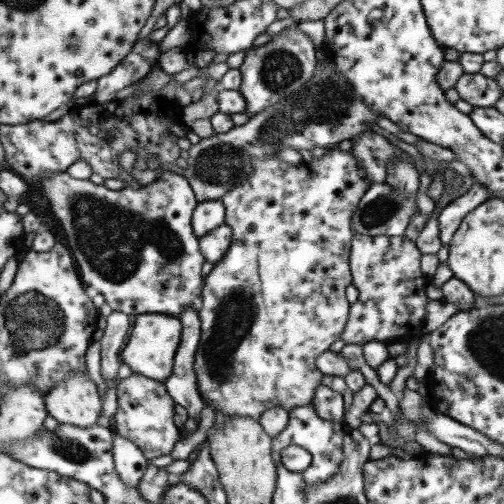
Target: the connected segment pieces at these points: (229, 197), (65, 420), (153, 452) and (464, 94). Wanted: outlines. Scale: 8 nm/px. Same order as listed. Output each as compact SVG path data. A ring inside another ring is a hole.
M328 147L326 154L324 156L321 156L320 158L314 158L313 160L310 160L310 162L302 160L302 162L298 165L291 166L289 164L285 164L284 161L278 159L278 154L276 152L276 157L269 158L263 152L263 155L261 157L253 157L250 161L253 164L253 173L249 174L247 179L240 184L240 186L236 185L230 192L226 192L225 195L221 198L221 201L223 202L223 205L225 206L225 223L232 227L232 240L230 243L230 246L228 247L228 250L225 252L224 258L222 260L219 260L217 263L214 264L215 268L208 274L208 276L205 277L204 282L204 290L202 290L202 298L199 301L199 318L201 321L201 338L200 338L200 344L198 344L198 348L196 348L196 355L194 355L194 368L196 371L197 376L197 383L198 383L198 390L201 394L201 397L203 398L203 401L206 402L206 404L209 407L212 407L214 411L222 412L227 417L234 417L234 416L246 416L252 418L254 421L260 421L260 416L264 411L275 408L275 407L283 407L286 409L286 411L290 412L292 411L292 408L294 407L300 407L301 405L308 405L310 403L313 403L313 398L316 392L316 389L321 385L321 380L323 377L323 372L320 372L318 370L318 367L316 366L316 358L320 356L320 354L323 354L324 352L329 351L329 348L334 342L340 339L340 335L344 333L345 324L349 320L349 310L350 310L350 303L348 303L348 300L345 298L345 291L348 286L352 285L352 276L351 271L349 268L349 254L351 249L351 240L353 237L353 230L351 227L351 216L354 214L356 207L358 206L358 203L360 202L360 199L362 196L364 196L364 193L368 190L368 187L370 186L371 182L363 175L363 172L361 171L361 168L359 168L357 158L351 153L351 151L346 150L337 150L335 147ZM286 166L286 180L288 180L288 174L290 174L290 178L294 178L292 180L292 184L294 186L290 186L290 190L286 192L286 206L284 206L284 167Z
M87 370L70 372L68 376L44 394L49 416L59 424L80 428L96 425L103 408L103 398L98 393L98 386L90 379Z
M133 373L117 384L117 412L113 430L131 440L148 459L169 455L184 431L174 422L175 405L163 382Z
M480 73L464 74L454 88L460 98L473 107L493 107L502 92L495 78L486 78Z

